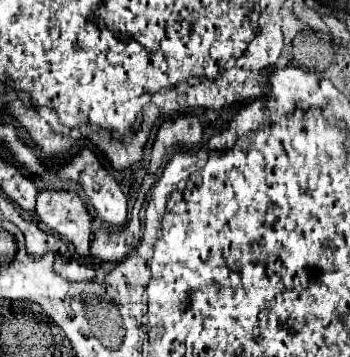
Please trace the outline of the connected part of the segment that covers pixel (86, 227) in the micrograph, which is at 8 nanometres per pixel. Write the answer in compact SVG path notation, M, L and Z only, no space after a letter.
M41 191L37 195L37 209L35 215L53 231L59 235L65 235L73 245L79 257L89 257L89 245L91 245L91 217L87 213L85 203L75 195L67 191Z

